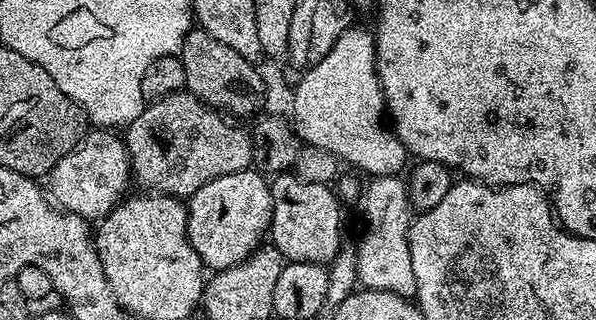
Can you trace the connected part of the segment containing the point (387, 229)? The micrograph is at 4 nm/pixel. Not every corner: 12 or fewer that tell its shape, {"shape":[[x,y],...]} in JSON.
{"shape":[[396,174],[363,190],[357,278],[412,299],[409,187]]}

